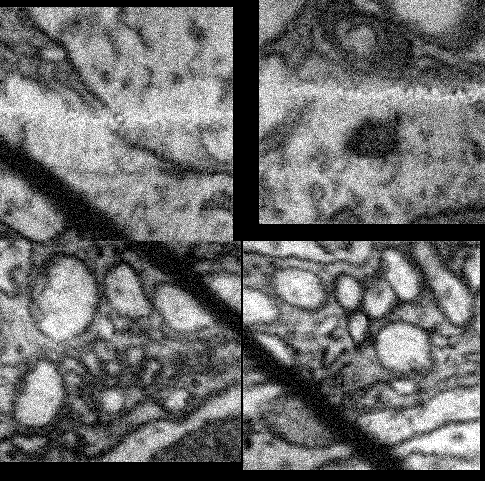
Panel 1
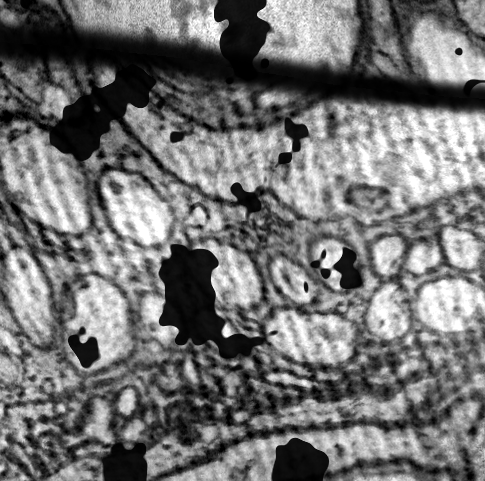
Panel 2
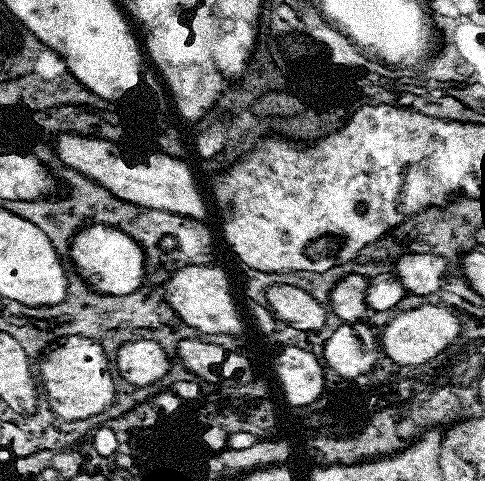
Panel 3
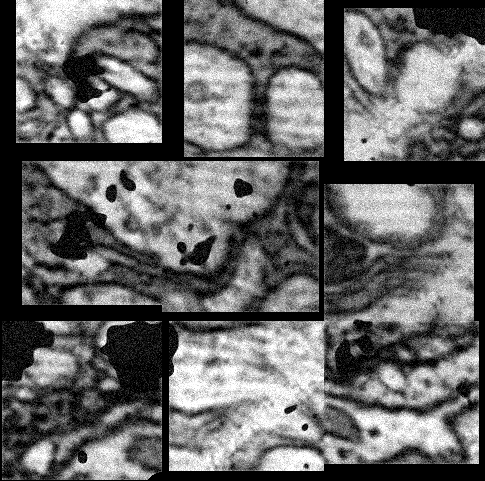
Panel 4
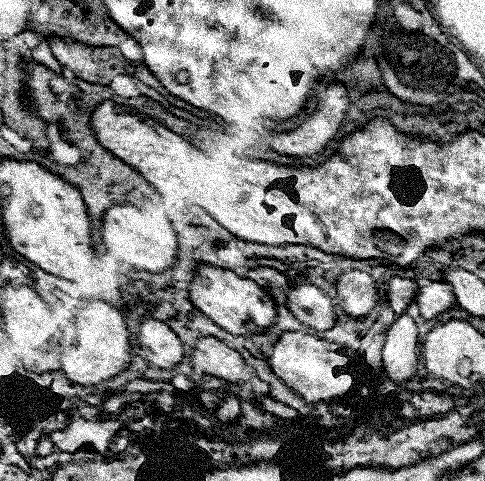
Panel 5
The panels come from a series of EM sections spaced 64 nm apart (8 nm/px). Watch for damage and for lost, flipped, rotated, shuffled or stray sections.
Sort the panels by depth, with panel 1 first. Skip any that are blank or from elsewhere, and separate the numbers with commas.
1, 4, 5, 2, 3

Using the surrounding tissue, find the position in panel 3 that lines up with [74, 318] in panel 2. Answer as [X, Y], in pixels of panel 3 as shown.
[46, 374]

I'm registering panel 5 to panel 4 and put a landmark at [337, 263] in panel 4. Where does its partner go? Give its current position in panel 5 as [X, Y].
[434, 66]

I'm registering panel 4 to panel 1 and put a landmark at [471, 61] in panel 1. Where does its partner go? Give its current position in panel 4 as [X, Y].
[432, 245]

